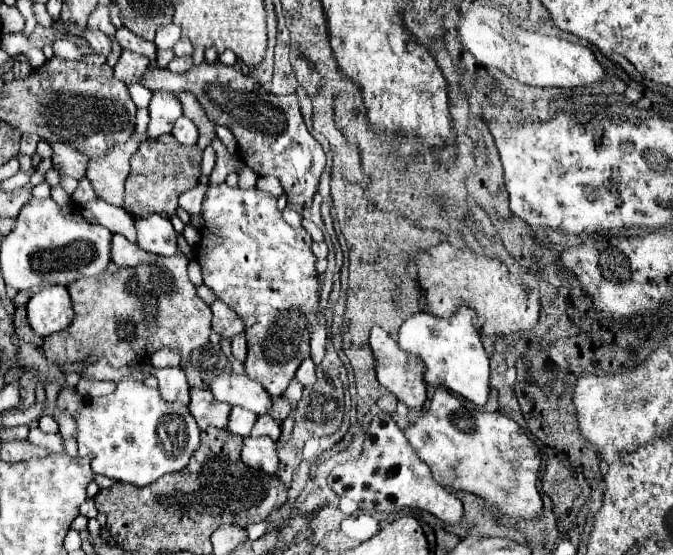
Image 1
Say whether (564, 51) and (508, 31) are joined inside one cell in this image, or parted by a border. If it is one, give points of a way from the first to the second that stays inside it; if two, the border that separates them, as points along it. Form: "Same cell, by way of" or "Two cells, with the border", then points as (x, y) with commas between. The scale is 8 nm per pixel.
Same cell, by way of (536, 44)

